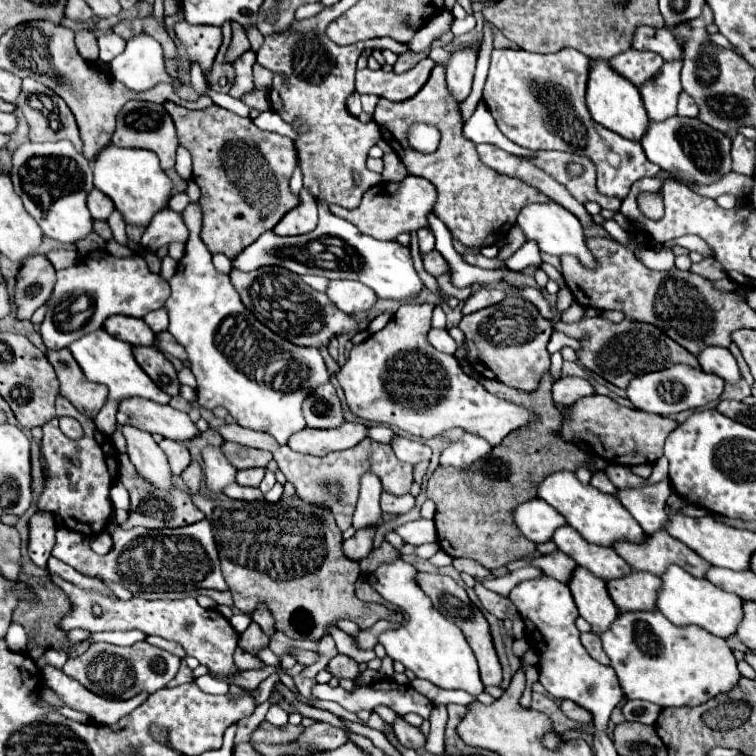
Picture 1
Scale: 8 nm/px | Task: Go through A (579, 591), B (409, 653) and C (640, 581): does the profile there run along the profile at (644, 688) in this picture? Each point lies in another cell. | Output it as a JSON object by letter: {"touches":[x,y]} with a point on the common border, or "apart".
{"A":{"touches":[611,624]},"B":"apart","C":{"touches":[638,610]}}

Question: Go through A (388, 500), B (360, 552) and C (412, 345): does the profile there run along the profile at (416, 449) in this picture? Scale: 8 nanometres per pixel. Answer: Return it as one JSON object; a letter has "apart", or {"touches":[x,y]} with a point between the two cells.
{"A":"apart","B":"apart","C":{"touches":[414,437]}}

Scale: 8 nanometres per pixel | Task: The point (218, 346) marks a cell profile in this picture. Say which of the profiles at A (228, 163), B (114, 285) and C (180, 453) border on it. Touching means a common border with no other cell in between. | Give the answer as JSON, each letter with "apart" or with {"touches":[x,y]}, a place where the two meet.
{"A":{"touches":[201,228]},"B":{"touches":[169,293]},"C":"apart"}

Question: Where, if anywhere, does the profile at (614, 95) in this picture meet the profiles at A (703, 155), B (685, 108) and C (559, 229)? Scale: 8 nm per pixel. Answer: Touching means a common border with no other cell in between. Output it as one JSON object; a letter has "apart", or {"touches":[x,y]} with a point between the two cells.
{"A":{"touches":[645,131]},"B":"apart","C":"apart"}

